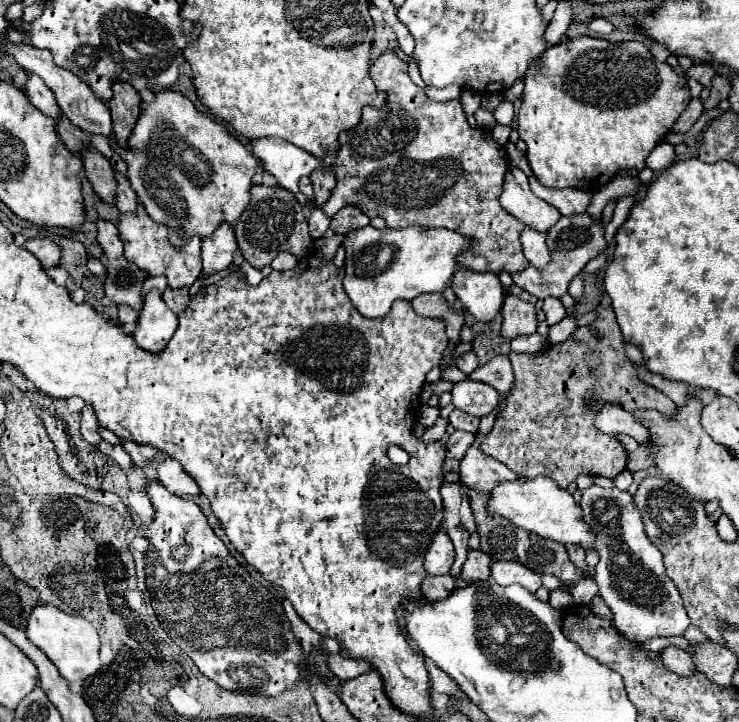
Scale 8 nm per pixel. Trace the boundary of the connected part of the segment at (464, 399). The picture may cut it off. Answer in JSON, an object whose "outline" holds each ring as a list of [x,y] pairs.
{"outline":[[[462,380],[462,382],[456,382],[452,388],[452,404],[462,412],[482,418],[496,408],[498,396],[496,396],[496,390],[492,390],[492,386],[488,384]]]}

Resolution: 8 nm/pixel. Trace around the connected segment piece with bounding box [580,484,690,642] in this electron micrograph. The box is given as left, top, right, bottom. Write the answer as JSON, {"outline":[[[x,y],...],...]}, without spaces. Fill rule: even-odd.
{"outline":[[[594,484],[586,490],[582,490],[580,506],[584,510],[584,522],[588,522],[592,526],[592,532],[596,534],[596,550],[600,554],[600,562],[594,568],[594,580],[600,588],[602,600],[614,612],[616,630],[632,642],[642,642],[652,636],[682,636],[690,626],[690,618],[684,610],[684,604],[682,604],[682,598],[680,598],[676,586],[666,576],[660,550],[644,534],[642,518],[640,518],[640,512],[636,510],[632,496],[618,488],[606,490],[606,488],[600,488]]]}

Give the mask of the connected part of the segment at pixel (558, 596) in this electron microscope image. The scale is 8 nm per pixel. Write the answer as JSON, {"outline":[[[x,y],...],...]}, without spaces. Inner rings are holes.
{"outline":[[[556,590],[550,594],[550,604],[556,610],[564,610],[564,608],[572,606],[572,594],[568,590]]]}

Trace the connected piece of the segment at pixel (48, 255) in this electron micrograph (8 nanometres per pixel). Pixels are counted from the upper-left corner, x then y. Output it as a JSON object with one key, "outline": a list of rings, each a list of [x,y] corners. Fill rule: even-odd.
{"outline":[[[30,238],[30,240],[24,242],[24,248],[28,252],[32,252],[40,260],[40,264],[42,264],[44,270],[50,270],[50,268],[54,268],[54,266],[60,264],[62,250],[60,250],[58,244],[54,244],[48,238]]]}

